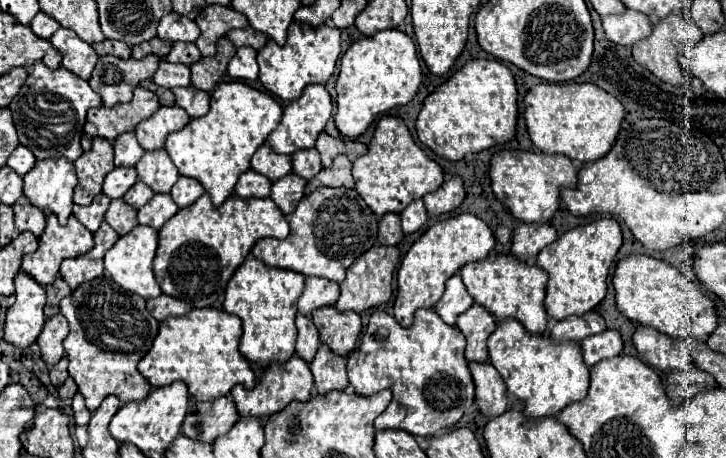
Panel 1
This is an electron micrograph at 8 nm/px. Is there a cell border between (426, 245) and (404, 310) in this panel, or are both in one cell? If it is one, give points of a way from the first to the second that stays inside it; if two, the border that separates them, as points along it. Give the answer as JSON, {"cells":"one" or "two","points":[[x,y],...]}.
{"cells":"one","points":[[407,304]]}

